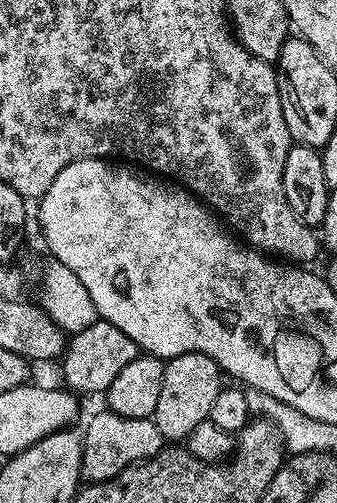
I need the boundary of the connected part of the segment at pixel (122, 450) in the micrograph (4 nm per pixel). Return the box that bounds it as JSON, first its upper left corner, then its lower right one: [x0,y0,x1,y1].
[80,410,166,484]

